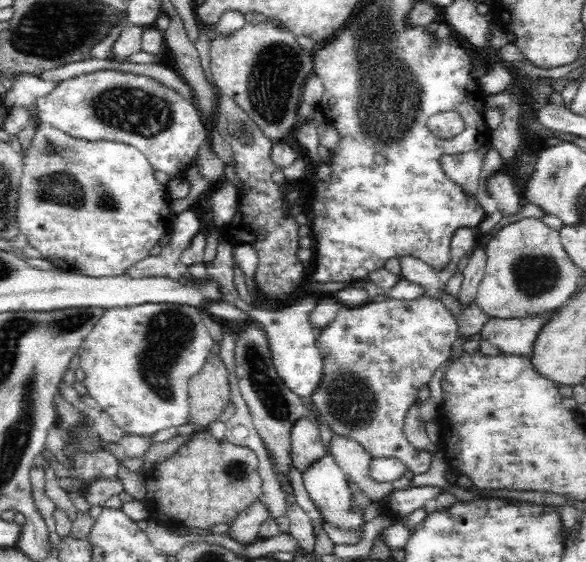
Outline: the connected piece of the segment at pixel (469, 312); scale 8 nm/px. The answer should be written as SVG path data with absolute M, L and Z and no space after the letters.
M450 295L441 296L440 300L446 308L454 315L458 324L458 338L452 348L452 361L460 359L464 354L463 344L470 336L479 333L484 325L491 320L488 314L482 312L482 308L476 304L476 301L470 301L468 306L461 309L457 299L451 298Z

